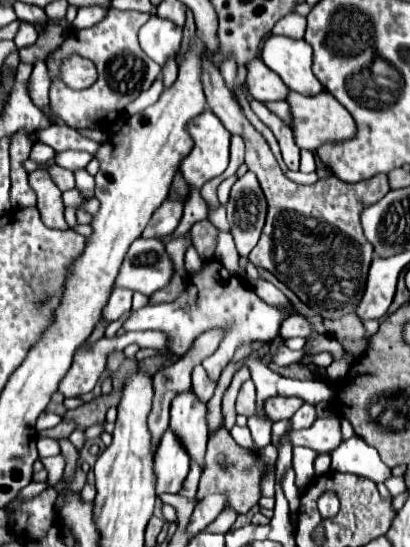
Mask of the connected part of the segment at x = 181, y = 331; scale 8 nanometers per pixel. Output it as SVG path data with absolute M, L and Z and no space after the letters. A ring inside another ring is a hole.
M211 258L211 260L203 262L199 272L191 274L187 288L181 292L181 296L177 300L163 303L161 306L147 304L145 308L135 310L125 320L123 328L141 330L141 332L143 330L163 332L169 340L169 350L173 354L189 352L191 346L195 344L195 340L207 330L213 330L213 328L225 330L221 346L209 358L205 358L201 362L203 368L209 372L209 376L213 380L217 380L221 370L231 362L231 358L239 346L251 346L253 342L269 344L271 340L275 340L283 318L285 318L283 312L277 310L275 306L269 306L267 302L263 302L243 278L227 272L227 268L219 260Z

